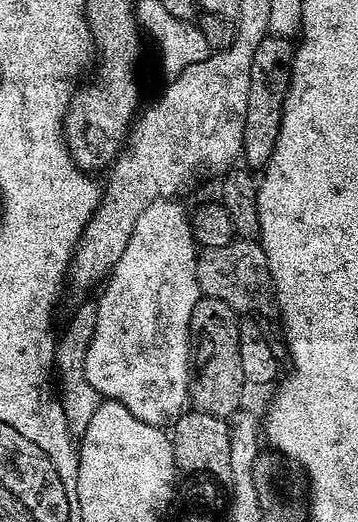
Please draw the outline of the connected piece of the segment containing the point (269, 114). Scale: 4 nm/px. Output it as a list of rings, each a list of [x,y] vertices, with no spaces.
[[[268,36],[261,40],[261,44],[257,44],[257,52],[253,52],[249,104],[245,108],[245,132],[241,155],[242,161],[248,167],[266,167],[267,161],[273,156],[273,148],[277,144],[277,132],[281,128],[281,116],[287,85],[291,79],[291,61],[295,59],[295,51],[292,39]]]

